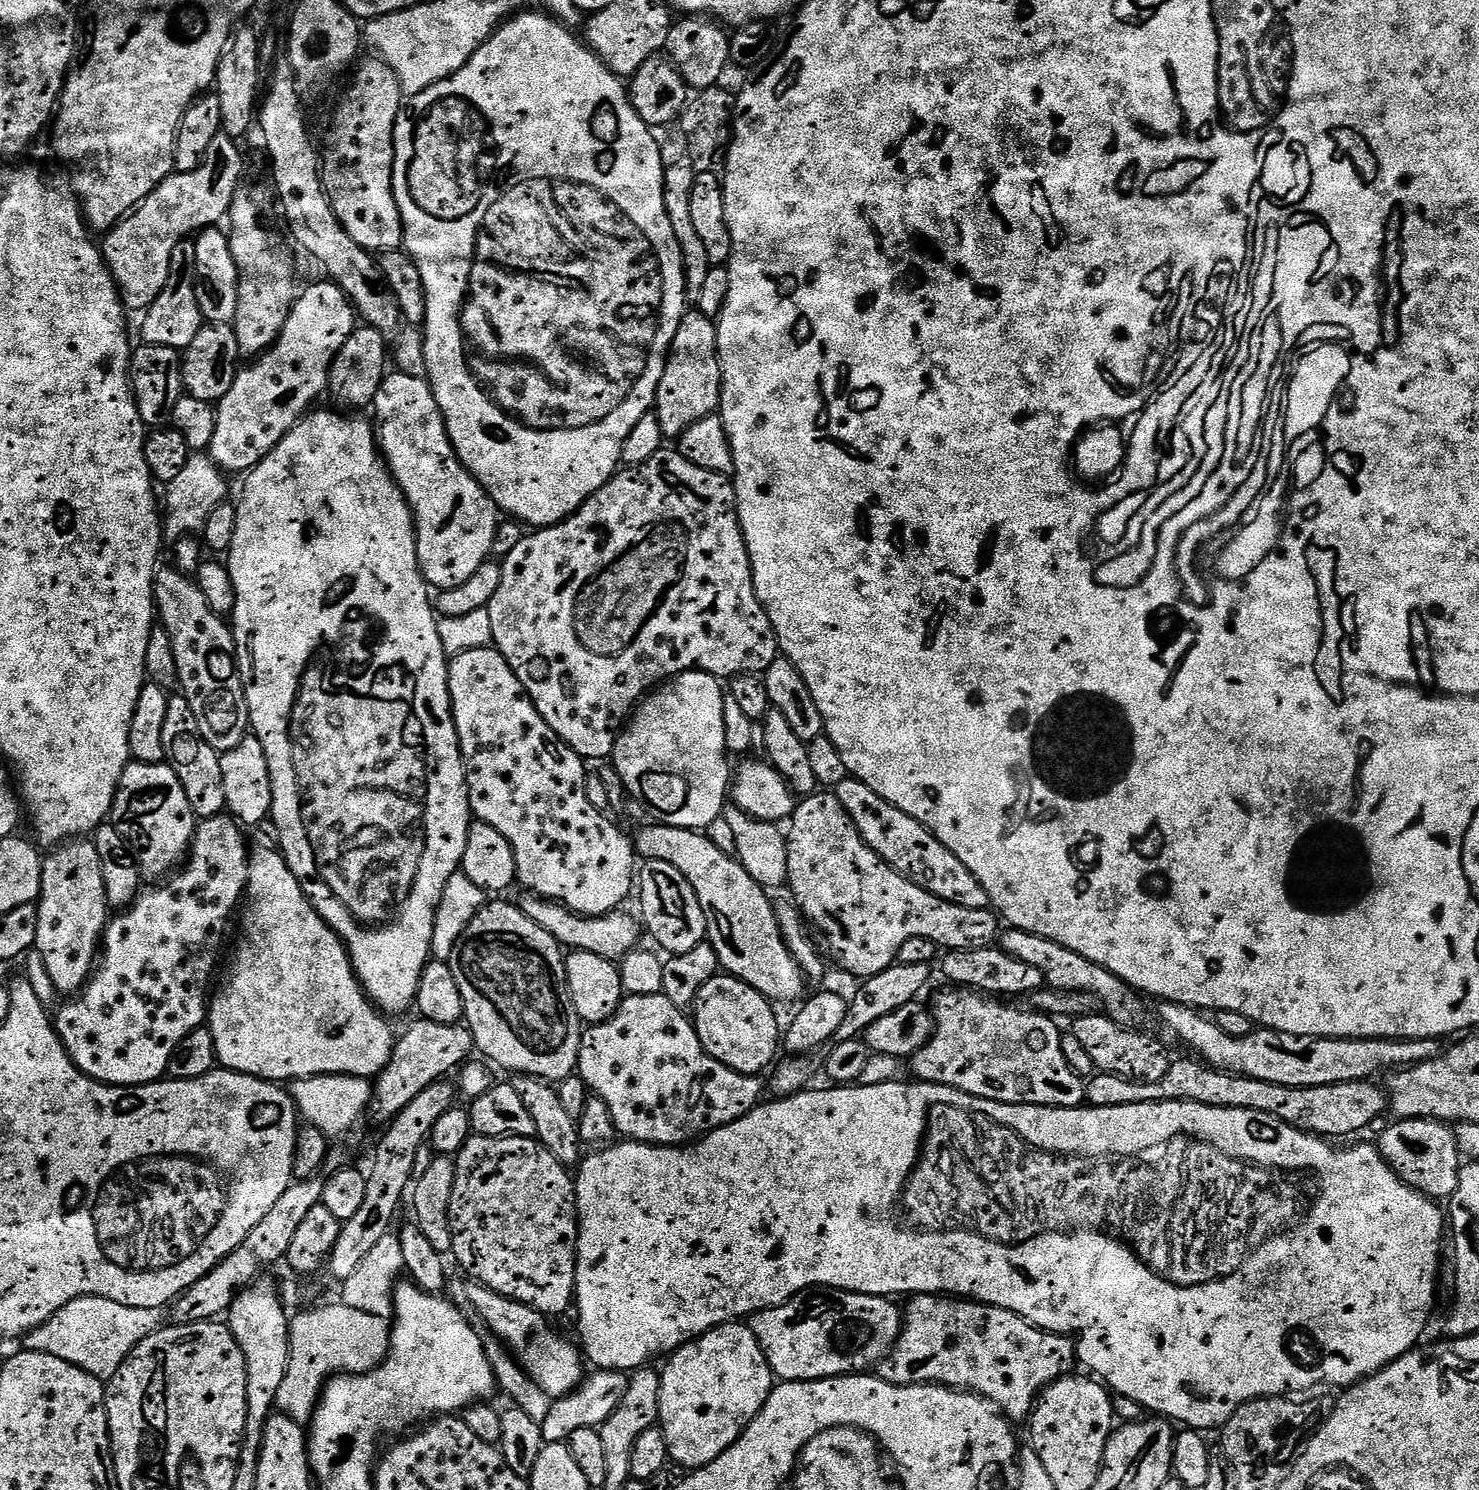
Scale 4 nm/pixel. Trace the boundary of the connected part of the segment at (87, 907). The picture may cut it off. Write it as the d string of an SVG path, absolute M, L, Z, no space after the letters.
M77 838L53 847L43 857L42 886L40 898L35 906L38 910L38 938L35 955L40 955L48 980L60 992L76 994L88 983L98 964L98 953L102 948L104 930L108 927L110 909L106 898L106 882L102 882L102 862L98 862L98 850L91 839Z

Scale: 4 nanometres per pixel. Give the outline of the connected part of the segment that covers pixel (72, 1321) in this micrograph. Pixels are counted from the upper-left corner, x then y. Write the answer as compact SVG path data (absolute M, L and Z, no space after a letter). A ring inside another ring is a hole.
M83 1296L62 1306L54 1318L23 1337L22 1344L29 1352L62 1358L62 1362L70 1362L86 1370L86 1374L94 1374L107 1382L128 1355L165 1323L163 1315L165 1313L159 1308L122 1306L122 1302L110 1302L110 1298Z

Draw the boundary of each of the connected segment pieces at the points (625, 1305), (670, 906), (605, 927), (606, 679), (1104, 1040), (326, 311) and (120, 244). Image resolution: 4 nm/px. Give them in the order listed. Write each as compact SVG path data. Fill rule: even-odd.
M893 1082L883 1084L882 1086L866 1086L861 1083L859 1086L827 1086L821 1092L810 1092L811 1090L803 1090L794 1093L792 1096L773 1099L773 1104L761 1102L755 1108L751 1108L746 1115L738 1118L734 1122L730 1122L721 1128L715 1128L713 1132L707 1132L705 1136L701 1136L695 1142L689 1142L683 1146L673 1146L670 1144L639 1144L637 1140L625 1139L623 1142L609 1144L601 1147L599 1150L592 1152L581 1159L578 1167L574 1172L574 1183L576 1186L576 1215L578 1217L578 1235L576 1237L576 1290L574 1293L574 1313L580 1319L580 1340L579 1347L582 1349L583 1355L586 1357L587 1363L597 1364L597 1369L605 1372L622 1372L631 1373L637 1368L645 1367L655 1356L661 1358L667 1357L676 1351L677 1348L684 1344L689 1344L691 1340L698 1336L703 1336L712 1328L718 1328L722 1324L731 1324L733 1322L743 1321L745 1318L751 1318L755 1312L761 1312L767 1308L773 1308L779 1304L785 1304L792 1296L798 1295L799 1292L809 1291L813 1286L820 1288L841 1288L844 1292L861 1292L867 1296L887 1296L889 1298L900 1298L903 1292L907 1294L951 1294L956 1298L967 1298L978 1304L993 1304L999 1308L1010 1310L1014 1314L1018 1314L1023 1320L1033 1324L1036 1328L1042 1328L1046 1332L1058 1332L1062 1336L1073 1336L1076 1346L1076 1355L1081 1365L1085 1364L1089 1373L1095 1374L1117 1397L1133 1399L1134 1402L1141 1404L1144 1410L1155 1414L1160 1418L1167 1418L1169 1421L1177 1422L1181 1420L1183 1427L1188 1430L1205 1430L1204 1428L1223 1429L1224 1423L1232 1417L1234 1410L1238 1410L1238 1406L1242 1406L1251 1400L1260 1400L1264 1396L1282 1396L1285 1394L1300 1394L1303 1388L1308 1388L1312 1384L1312 1376L1300 1364L1292 1361L1290 1353L1284 1349L1284 1339L1288 1336L1291 1328L1305 1328L1314 1339L1320 1343L1320 1348L1328 1357L1324 1360L1320 1372L1324 1375L1324 1380L1328 1384L1337 1384L1337 1389L1344 1390L1349 1386L1356 1384L1359 1380L1363 1380L1365 1376L1372 1376L1375 1372L1381 1372L1390 1362L1394 1362L1398 1358L1405 1356L1407 1352L1413 1351L1417 1347L1416 1344L1420 1340L1420 1335L1424 1332L1424 1327L1428 1324L1428 1310L1432 1306L1432 1298L1434 1296L1434 1284L1436 1275L1440 1272L1440 1243L1446 1240L1446 1216L1442 1211L1441 1205L1437 1201L1429 1200L1418 1190L1414 1190L1406 1182L1402 1182L1402 1178L1398 1178L1398 1174L1394 1174L1394 1170L1384 1161L1379 1147L1375 1143L1372 1144L1356 1144L1353 1148L1331 1148L1329 1141L1323 1136L1313 1136L1311 1132L1303 1132L1294 1126L1290 1126L1286 1122L1282 1122L1274 1114L1266 1114L1262 1110L1242 1110L1241 1108L1202 1108L1186 1102L1185 1100L1171 1100L1170 1102L1158 1102L1157 1104L1131 1104L1130 1106L1110 1106L1109 1108L1094 1108L1091 1106L1081 1106L1078 1108L1047 1108L1046 1106L1038 1106L1037 1104L1003 1104L1002 1102L994 1102L986 1098L974 1098L970 1094L966 1094L962 1090L954 1090L950 1086L942 1086L941 1084L925 1084L923 1082L911 1082L912 1084L900 1084L901 1082ZM932 1100L948 1100L948 1104L960 1104L960 1108L977 1108L980 1112L988 1112L988 1116L996 1116L996 1120L1004 1120L1004 1124L1012 1124L1012 1128L1020 1128L1020 1132L1024 1132L1024 1136L1028 1136L1028 1140L1036 1140L1036 1144L1044 1144L1044 1148L1068 1148L1076 1152L1092 1152L1098 1154L1100 1148L1113 1148L1115 1153L1131 1157L1135 1149L1152 1144L1167 1145L1169 1142L1175 1141L1176 1135L1182 1130L1187 1132L1197 1132L1198 1134L1206 1134L1209 1138L1215 1138L1220 1142L1220 1148L1229 1148L1220 1154L1212 1152L1206 1155L1205 1159L1208 1163L1205 1176L1208 1176L1208 1190L1206 1190L1206 1201L1202 1202L1202 1198L1193 1195L1190 1200L1192 1204L1186 1208L1188 1216L1186 1216L1186 1226L1182 1224L1174 1224L1168 1232L1160 1232L1160 1228L1152 1226L1148 1222L1148 1215L1142 1215L1142 1201L1135 1196L1120 1196L1120 1200L1115 1200L1116 1216L1112 1216L1112 1208L1106 1212L1108 1218L1104 1220L1092 1219L1092 1241L1082 1239L1068 1239L1061 1242L1026 1242L1027 1248L1017 1250L1016 1252L1007 1252L1002 1248L995 1248L995 1245L987 1242L983 1238L973 1238L973 1236L957 1236L943 1237L940 1239L929 1238L925 1236L908 1236L908 1232L896 1232L896 1228L892 1228L892 1224L888 1224L888 1208L892 1208L892 1200L896 1200L896 1192L900 1190L900 1184L904 1182L904 1176L908 1173L908 1168L912 1164L912 1156L916 1156L916 1140L920 1140L920 1124L924 1124L924 1108ZM1238 1156L1249 1156L1250 1159L1244 1160L1242 1166L1238 1164ZM1260 1164L1269 1164L1268 1172L1264 1172L1264 1168ZM1332 1228L1340 1230L1340 1236L1332 1236ZM1103 1236L1126 1236L1126 1248L1115 1251L1113 1244L1110 1242L1102 1242ZM1156 1236L1186 1236L1188 1240L1184 1240L1184 1264L1182 1264L1182 1278L1198 1278L1198 1280L1178 1280L1172 1272L1172 1266L1168 1266L1166 1260L1162 1260L1158 1264L1158 1260L1154 1260L1154 1274L1152 1274L1152 1258L1150 1254L1146 1256L1146 1252L1142 1250L1142 1244L1156 1244Z
M647 861L639 869L638 872L638 896L640 892L640 912L643 927L665 948L665 953L677 956L678 954L686 954L686 950L694 950L694 946L705 943L708 935L708 923L702 914L702 906L698 902L698 894L695 888L690 886L690 882L686 882L686 878L678 870L674 870L674 866L670 866L670 862L654 862Z
M528 894L523 898L525 900L521 899L519 901L520 909L523 910L531 920L538 922L538 926L542 926L542 930L549 932L565 949L598 954L607 960L620 962L631 950L639 945L640 932L642 936L641 925L637 919L635 921L630 915L624 913L624 910L607 912L604 916L580 916L576 912L571 912L568 908L565 908L564 905L546 900L542 896Z
M661 450L644 464L617 471L573 516L567 516L562 523L529 531L529 536L522 537L509 550L508 557L502 560L502 582L498 582L498 591L494 598L490 598L487 606L492 644L496 651L504 655L522 682L524 691L534 702L538 714L542 714L554 734L558 734L560 740L565 740L588 762L604 762L611 757L616 748L616 737L620 735L626 721L646 694L651 693L661 682L667 682L681 672L693 670L709 672L717 678L763 674L778 659L776 632L754 590L752 563L736 513L735 483L721 472L694 466L694 462L687 460L678 450L668 451Z
M1103 1014L1078 1016L1071 1021L1070 1030L1074 1038L1090 1053L1097 1072L1109 1072L1127 1080L1138 1082L1158 1082L1158 1078L1170 1070L1174 1056L1156 1036L1147 1036L1144 1030L1123 1028Z
M321 279L321 284L312 284L308 289L297 295L294 306L290 310L290 318L286 318L286 326L280 331L276 343L259 358L253 359L252 364L241 367L236 373L230 390L215 405L216 425L214 438L210 449L210 459L216 467L225 474L240 472L247 474L262 462L286 438L286 434L295 424L304 419L312 404L320 395L325 395L328 387L328 373L332 371L332 363L342 350L344 343L358 327L356 310L348 295L332 283L331 280Z
M216 136L198 170L176 172L165 178L103 237L104 261L116 280L125 309L133 308L137 314L147 310L162 294L166 278L170 278L170 254L189 238L219 225L227 217L244 176L244 156L236 144L239 143L233 137Z

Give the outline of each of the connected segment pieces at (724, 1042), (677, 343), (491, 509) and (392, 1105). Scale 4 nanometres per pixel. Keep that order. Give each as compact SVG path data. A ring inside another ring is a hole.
M717 974L702 986L694 1005L694 1027L706 1054L747 1076L763 1073L763 1068L771 1069L777 1059L776 1047L779 1049L782 1044L782 1024L776 1021L772 1008L773 1001L754 990L754 986L736 976Z
M689 310L685 312L682 322L678 326L678 334L674 334L674 342L672 349L668 352L666 370L662 374L662 382L658 386L654 409L658 422L662 422L665 437L678 438L686 429L694 426L694 422L713 415L719 409L722 373L716 326L717 321L713 317L702 314L699 310Z
M399 370L389 371L378 386L375 408L376 443L388 471L412 507L412 518L416 521L418 562L424 580L436 590L462 586L462 582L474 578L483 564L489 563L491 556L488 555L496 544L501 513L492 501L492 496L468 473L464 463L456 456L452 439L448 437L444 415L424 376L411 376Z
M416 1018L405 1030L404 1037L393 1043L390 1062L375 1077L371 1111L376 1111L377 1118L383 1122L391 1121L403 1108L410 1106L426 1086L445 1079L449 1075L447 1072L455 1073L473 1052L472 1034L463 1023L439 1024Z

